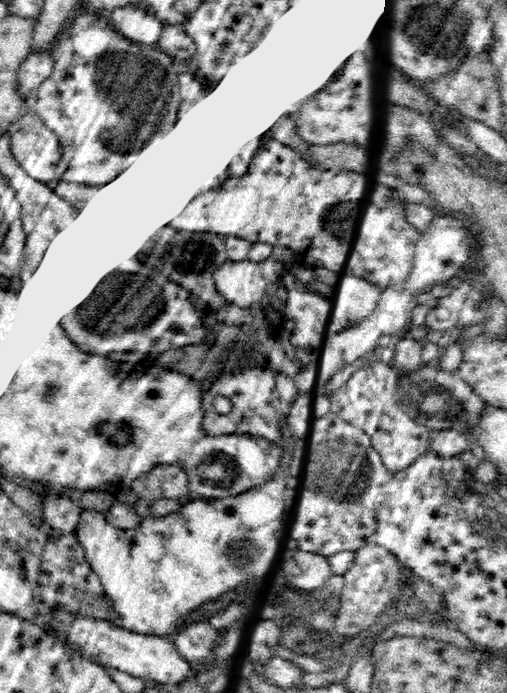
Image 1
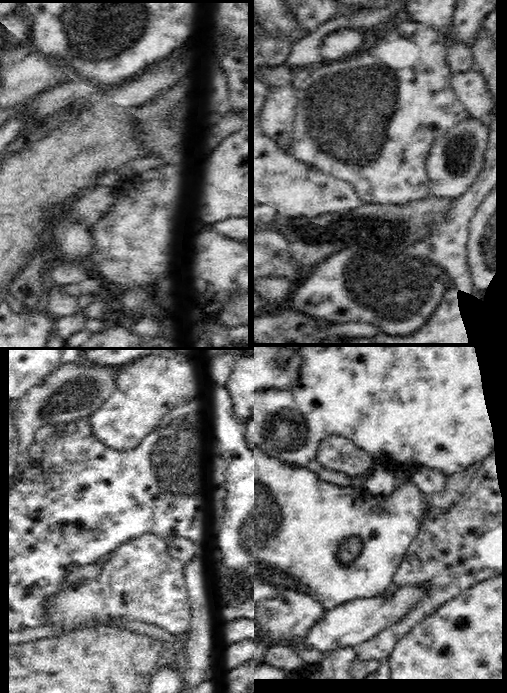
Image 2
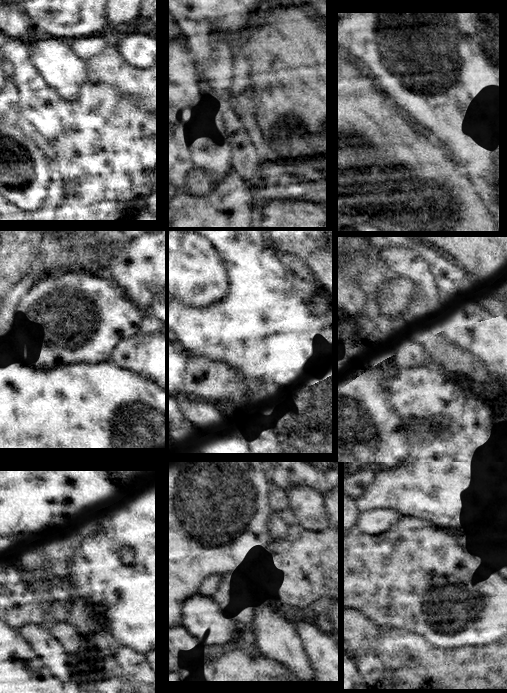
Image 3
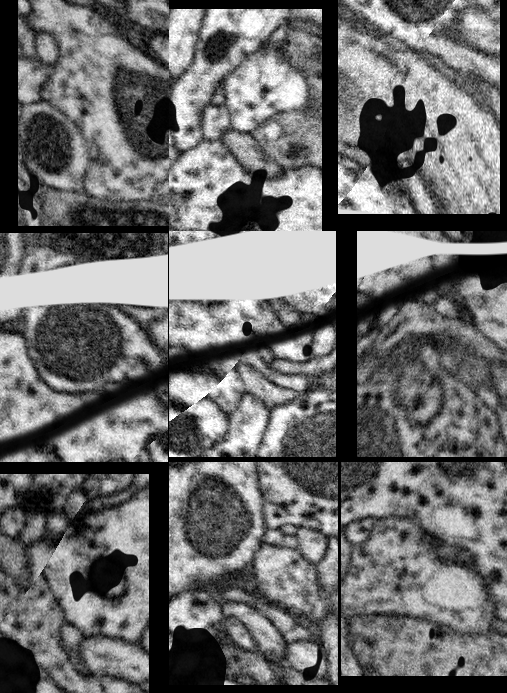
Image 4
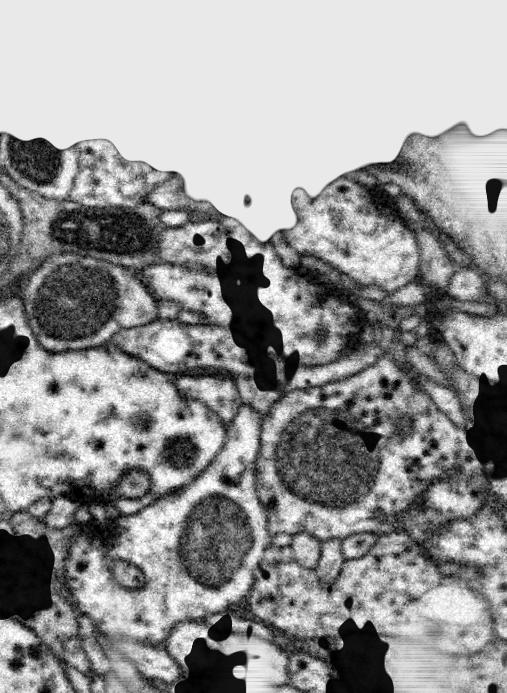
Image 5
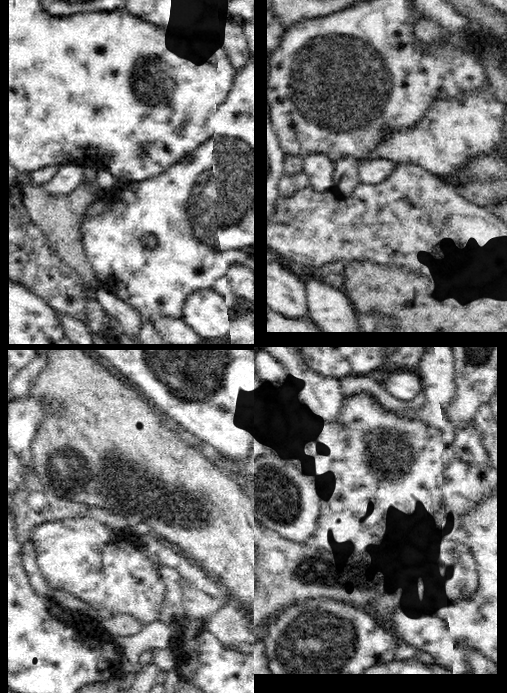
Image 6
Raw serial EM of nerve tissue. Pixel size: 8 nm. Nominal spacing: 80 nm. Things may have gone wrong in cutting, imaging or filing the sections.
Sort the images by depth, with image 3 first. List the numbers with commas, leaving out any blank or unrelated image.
3, 6, 5, 4, 2, 1

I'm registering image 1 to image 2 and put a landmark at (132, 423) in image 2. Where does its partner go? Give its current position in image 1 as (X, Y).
(392, 436)

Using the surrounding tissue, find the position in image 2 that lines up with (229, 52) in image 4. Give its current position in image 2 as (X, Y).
(226, 39)

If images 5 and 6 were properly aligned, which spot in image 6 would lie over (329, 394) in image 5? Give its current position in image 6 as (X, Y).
(342, 20)

